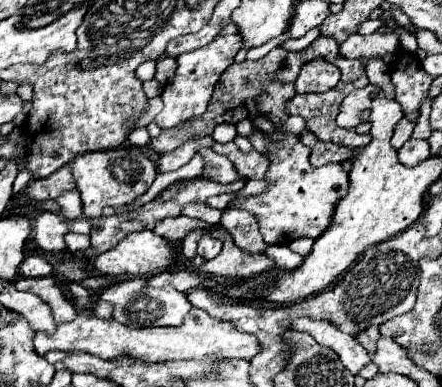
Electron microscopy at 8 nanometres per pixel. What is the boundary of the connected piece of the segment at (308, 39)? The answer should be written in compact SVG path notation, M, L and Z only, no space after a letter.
M319 27L311 29L311 31L309 31L305 37L301 37L301 39L287 39L281 46L288 51L301 51L307 49L317 37L319 37Z

